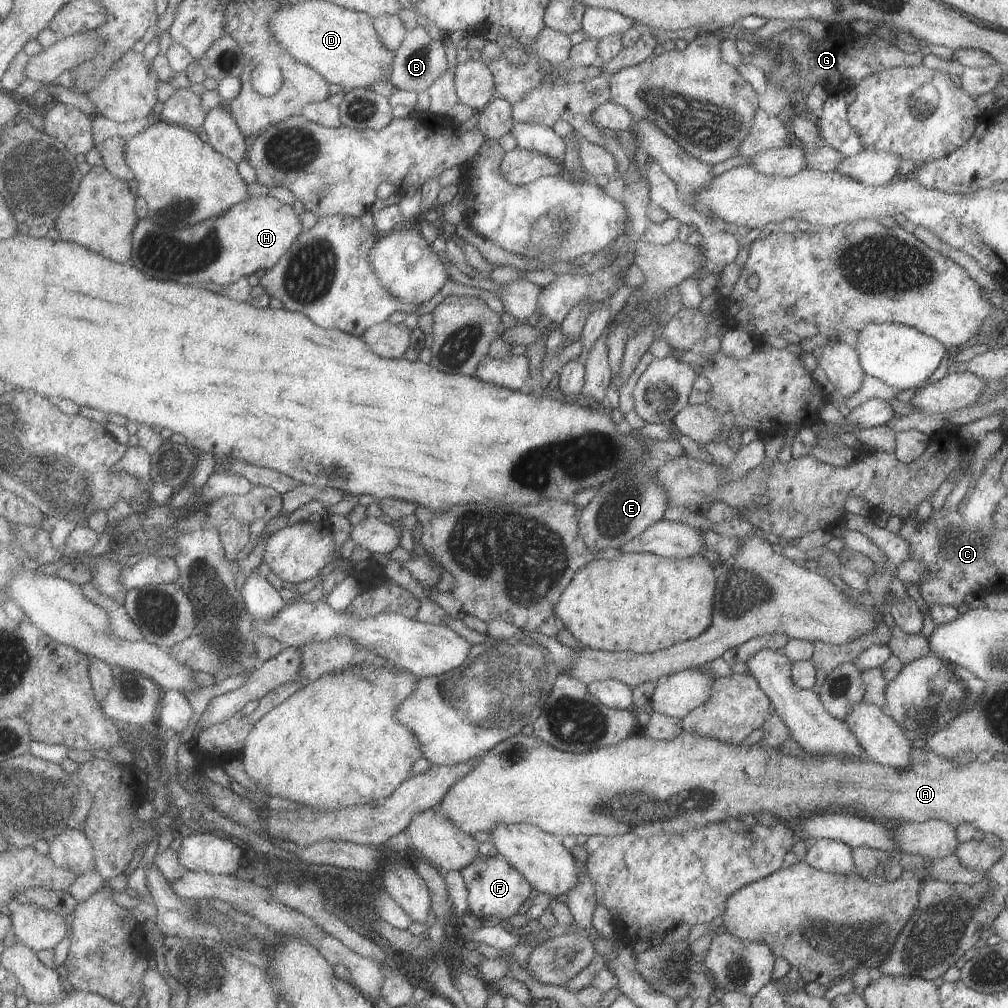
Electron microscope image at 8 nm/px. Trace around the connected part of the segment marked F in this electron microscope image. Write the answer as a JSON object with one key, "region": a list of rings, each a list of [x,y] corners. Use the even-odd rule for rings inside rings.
{"region":[[[499,853],[493,856],[480,855],[459,869],[467,891],[466,911],[479,920],[489,916],[499,918],[501,924],[519,912],[519,906],[529,896],[532,886]]]}

